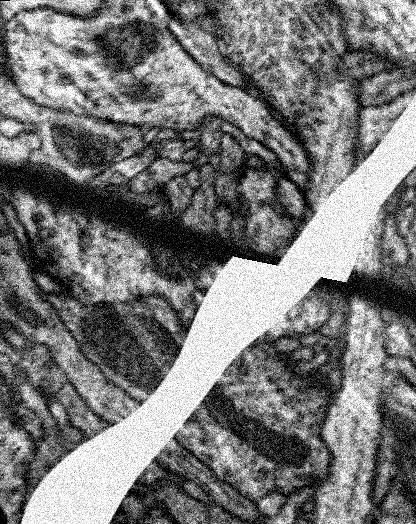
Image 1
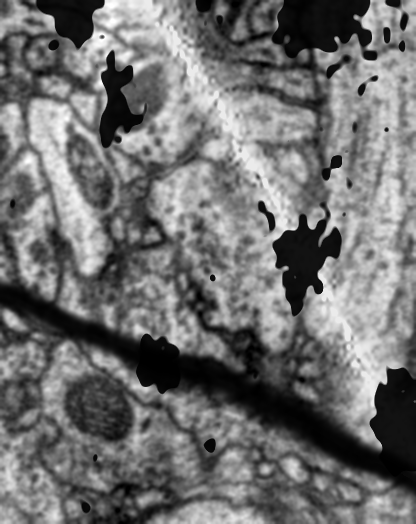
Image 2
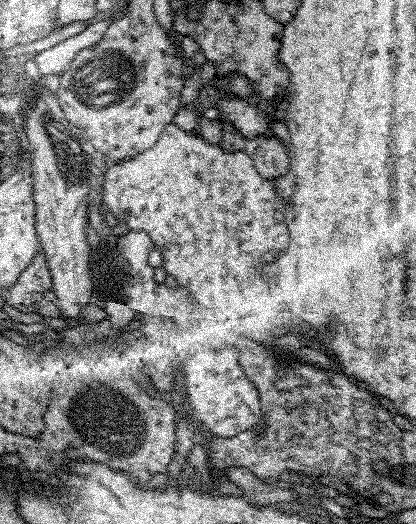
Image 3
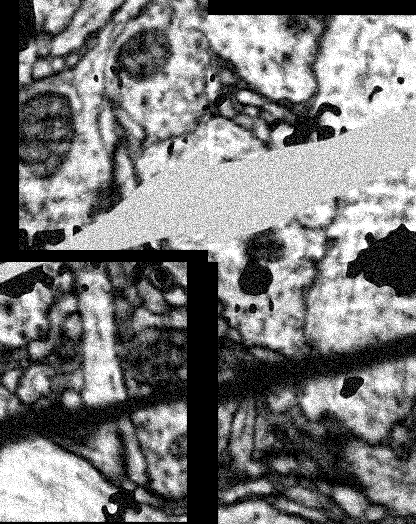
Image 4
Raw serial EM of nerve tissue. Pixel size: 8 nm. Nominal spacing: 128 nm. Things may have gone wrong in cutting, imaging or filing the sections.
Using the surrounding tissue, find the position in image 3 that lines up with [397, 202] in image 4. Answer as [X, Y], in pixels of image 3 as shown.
[353, 152]

